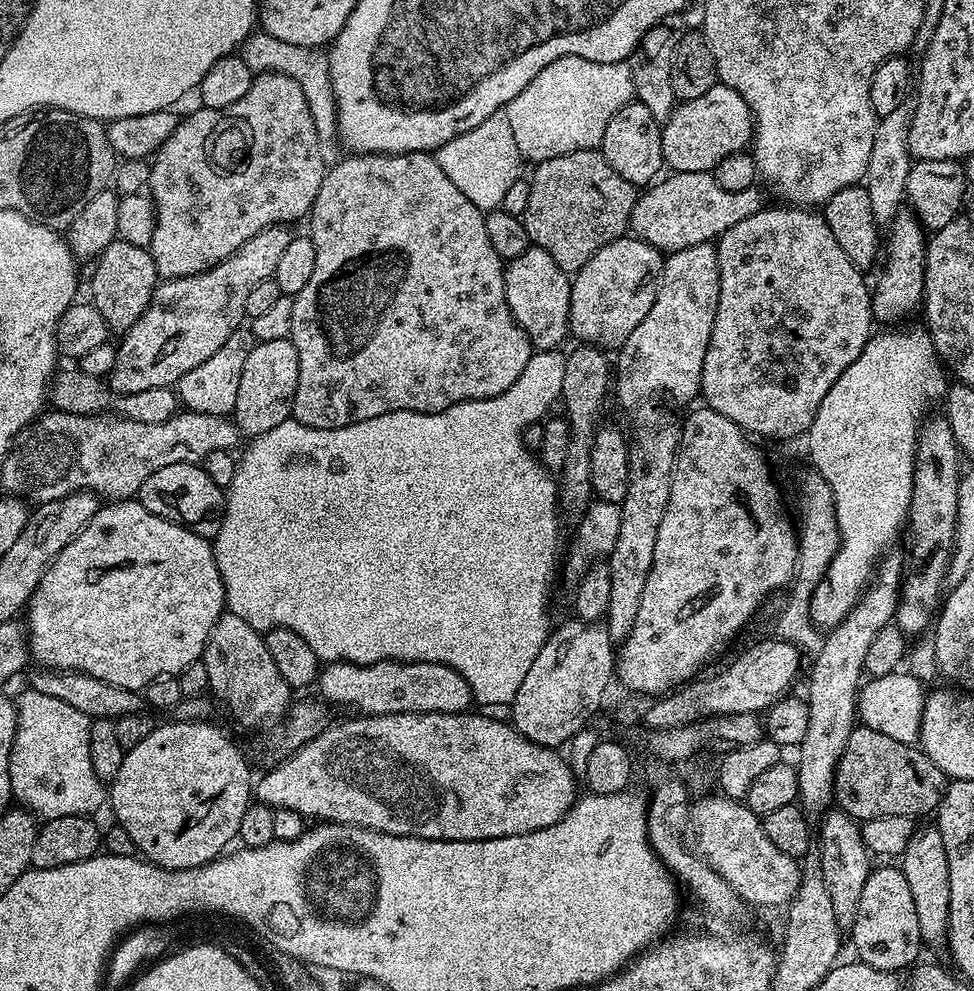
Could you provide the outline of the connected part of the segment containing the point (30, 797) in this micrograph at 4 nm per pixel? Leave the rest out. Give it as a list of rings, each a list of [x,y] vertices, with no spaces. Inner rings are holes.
[[[31,686],[25,687],[25,692],[14,696],[16,705],[16,737],[12,743],[10,754],[10,786],[12,795],[27,811],[35,814],[41,821],[54,818],[66,818],[67,816],[87,816],[96,814],[100,807],[106,804],[106,784],[94,774],[94,766],[90,766],[90,730],[92,720],[82,710],[74,710],[66,702],[54,698],[50,702],[41,703],[38,690]],[[52,776],[65,776],[72,787],[72,808],[68,804],[55,804],[48,800],[44,804],[44,791],[52,784]]]

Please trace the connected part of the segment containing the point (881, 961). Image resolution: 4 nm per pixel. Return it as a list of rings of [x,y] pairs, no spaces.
[[[873,867],[869,871],[866,886],[862,886],[862,898],[858,898],[858,914],[856,921],[852,923],[850,935],[852,935],[852,944],[860,955],[857,956],[859,963],[869,964],[878,970],[900,974],[903,973],[903,968],[911,969],[921,959],[922,941],[918,930],[918,913],[914,910],[914,897],[910,894],[910,885],[906,883],[904,873],[899,867]]]

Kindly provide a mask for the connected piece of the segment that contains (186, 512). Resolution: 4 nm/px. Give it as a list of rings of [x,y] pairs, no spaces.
[[[196,462],[162,466],[162,470],[154,470],[146,482],[142,482],[138,499],[150,514],[158,514],[158,518],[166,518],[166,522],[181,524],[184,528],[199,529],[199,524],[212,520],[218,526],[224,517],[225,489],[215,484],[207,470]]]

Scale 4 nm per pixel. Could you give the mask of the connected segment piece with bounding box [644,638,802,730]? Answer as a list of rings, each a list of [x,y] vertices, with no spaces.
[[[771,639],[760,640],[757,644],[750,645],[725,672],[702,681],[697,688],[685,687],[653,703],[656,705],[644,716],[645,722],[649,724],[647,727],[659,730],[676,728],[679,724],[691,724],[701,718],[767,713],[768,709],[777,700],[783,700],[791,689],[788,687],[795,682],[796,675],[800,672],[800,656],[802,656],[801,649],[790,641]]]

